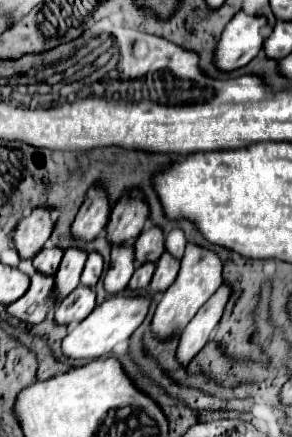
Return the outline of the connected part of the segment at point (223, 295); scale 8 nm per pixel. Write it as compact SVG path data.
M221 285L215 291L215 295L211 295L211 299L199 309L195 319L183 329L181 339L179 339L179 347L177 347L177 363L183 369L189 367L189 363L195 359L195 355L211 339L211 333L221 319L221 313L223 313L223 307L229 299L229 293L231 293L229 287Z

